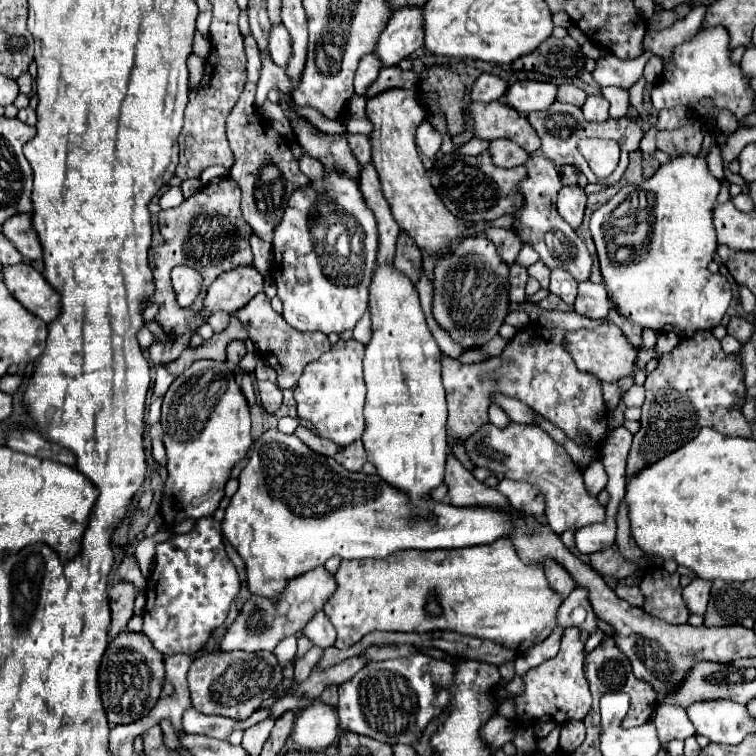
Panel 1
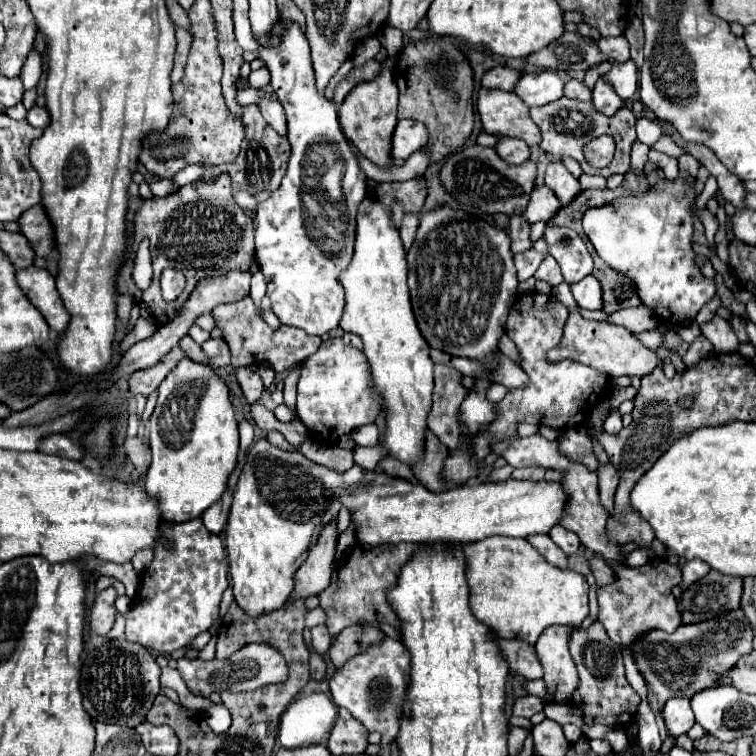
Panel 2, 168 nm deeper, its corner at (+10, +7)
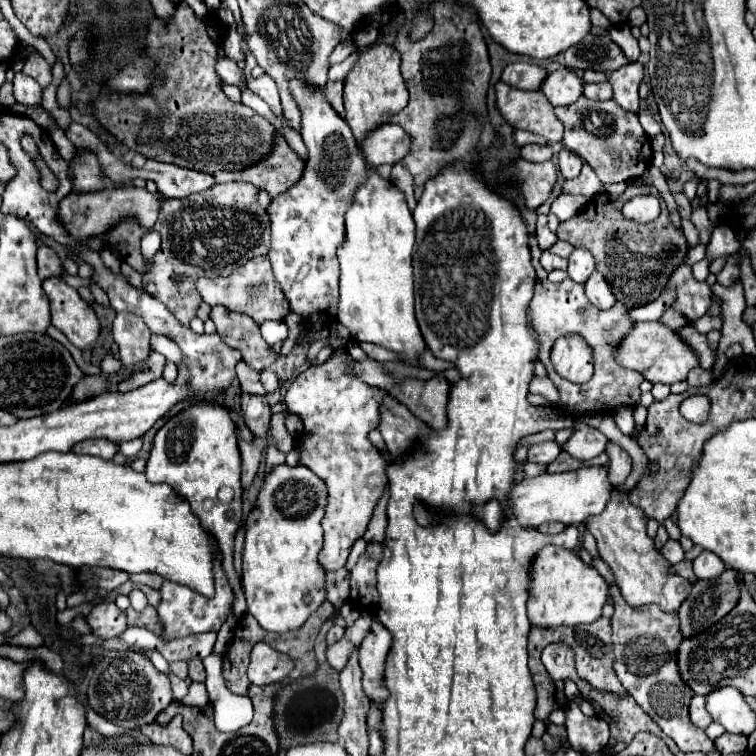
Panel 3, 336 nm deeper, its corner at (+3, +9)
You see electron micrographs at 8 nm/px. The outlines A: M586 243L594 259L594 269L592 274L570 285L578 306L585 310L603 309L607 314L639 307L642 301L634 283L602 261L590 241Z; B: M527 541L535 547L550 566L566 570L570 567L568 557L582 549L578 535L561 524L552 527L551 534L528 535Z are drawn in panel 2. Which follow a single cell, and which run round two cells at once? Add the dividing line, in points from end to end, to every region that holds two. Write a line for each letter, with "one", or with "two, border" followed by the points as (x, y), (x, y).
A: two, border (592, 274), (601, 287), (603, 308)
B: two, border (551, 534), (551, 539), (568, 556)

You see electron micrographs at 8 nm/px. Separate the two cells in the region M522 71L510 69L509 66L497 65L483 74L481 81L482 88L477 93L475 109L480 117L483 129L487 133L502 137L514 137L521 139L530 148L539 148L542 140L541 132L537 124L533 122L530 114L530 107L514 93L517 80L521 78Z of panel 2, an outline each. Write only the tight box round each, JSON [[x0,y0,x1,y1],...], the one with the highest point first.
[[481,64,522,92],[475,88,540,148]]

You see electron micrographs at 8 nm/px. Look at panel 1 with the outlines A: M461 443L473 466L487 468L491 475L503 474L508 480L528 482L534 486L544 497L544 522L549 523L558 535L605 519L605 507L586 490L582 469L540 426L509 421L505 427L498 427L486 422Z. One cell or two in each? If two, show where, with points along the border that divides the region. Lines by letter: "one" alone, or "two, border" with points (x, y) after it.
A: one

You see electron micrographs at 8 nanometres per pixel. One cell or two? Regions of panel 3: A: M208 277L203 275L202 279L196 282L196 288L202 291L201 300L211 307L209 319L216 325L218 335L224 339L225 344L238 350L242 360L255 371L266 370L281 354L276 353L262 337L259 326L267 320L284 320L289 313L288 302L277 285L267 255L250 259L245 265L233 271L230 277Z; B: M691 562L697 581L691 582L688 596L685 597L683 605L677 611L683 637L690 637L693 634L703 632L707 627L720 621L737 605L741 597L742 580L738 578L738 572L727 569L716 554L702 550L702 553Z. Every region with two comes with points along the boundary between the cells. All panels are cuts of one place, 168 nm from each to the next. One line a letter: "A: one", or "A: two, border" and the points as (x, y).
A: two, border (211, 307), (219, 304), (226, 306), (230, 310), (246, 312), (259, 325)
B: two, border (726, 567), (715, 577), (697, 580)

